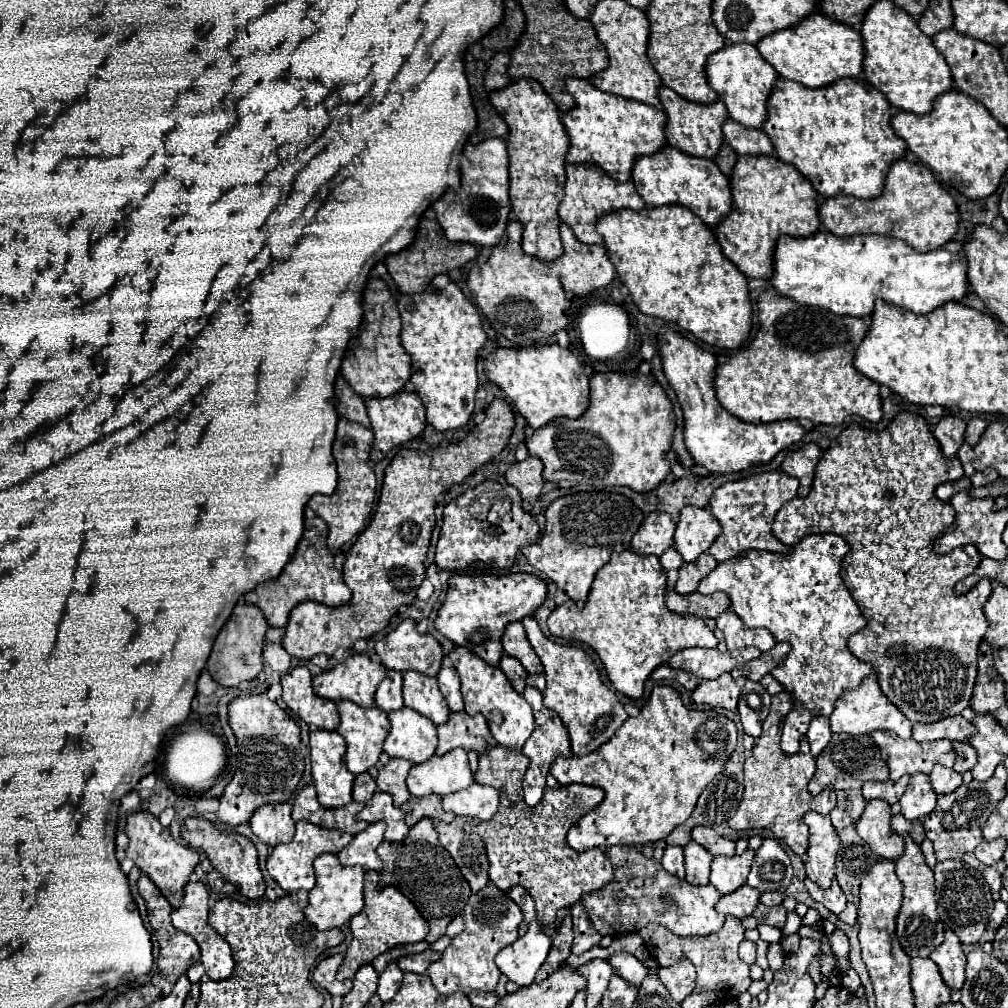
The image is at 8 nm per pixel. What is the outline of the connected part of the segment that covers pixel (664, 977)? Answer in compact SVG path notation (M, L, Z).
M677 963L669 969L659 969L659 977L669 989L671 997L677 1001L683 1001L695 987L695 971L691 963Z

